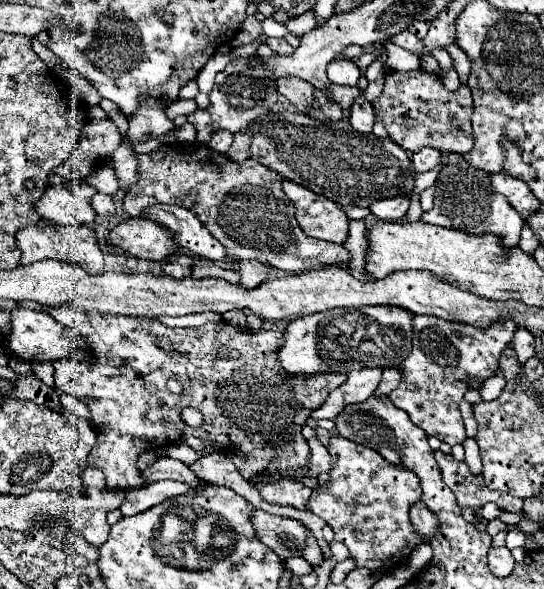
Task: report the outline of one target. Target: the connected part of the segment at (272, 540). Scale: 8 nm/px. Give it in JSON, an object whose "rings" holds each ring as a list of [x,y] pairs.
{"rings":[[[262,510],[254,512],[254,526],[258,532],[258,538],[272,548],[282,560],[300,556],[304,552],[306,540],[308,540],[308,530],[304,524],[292,518],[282,518],[282,516],[272,516]]]}

